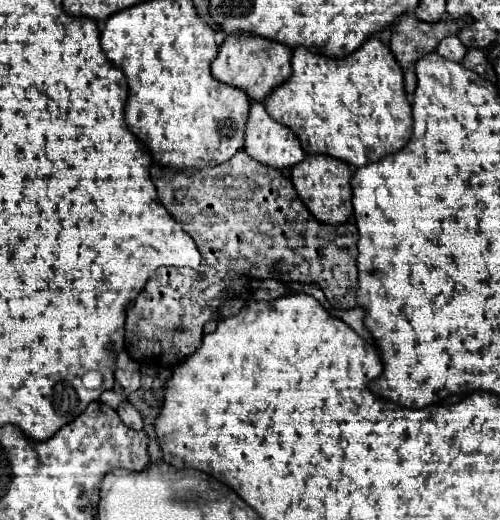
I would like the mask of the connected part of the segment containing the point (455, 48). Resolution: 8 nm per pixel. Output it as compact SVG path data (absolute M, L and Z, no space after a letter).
M451 34L451 36L445 36L445 38L439 42L437 52L439 52L441 56L445 56L445 58L451 58L453 62L461 62L463 56L465 56L465 52L467 52L467 48L461 44L461 40L459 40L455 34Z

